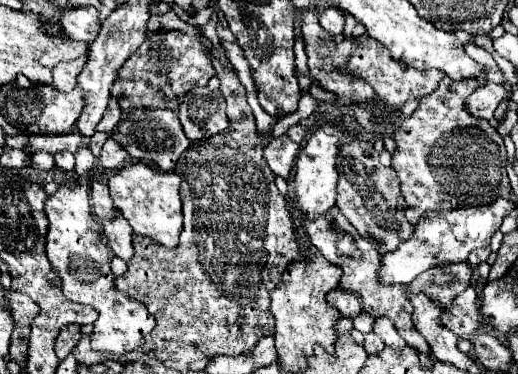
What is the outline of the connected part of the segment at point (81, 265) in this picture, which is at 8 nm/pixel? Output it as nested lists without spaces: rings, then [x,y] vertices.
[[[80,147],[74,167],[74,177],[78,179],[78,183],[74,187],[60,187],[52,197],[46,199],[46,217],[50,221],[46,235],[46,255],[54,273],[62,281],[62,293],[70,301],[90,305],[98,311],[98,319],[90,335],[92,349],[112,357],[120,357],[144,345],[144,337],[154,329],[156,321],[140,301],[114,287],[114,275],[110,271],[112,253],[106,239],[102,239],[102,227],[98,227],[96,223],[96,215],[92,213],[90,195],[86,189],[88,173],[94,161],[96,157],[86,147]]]

